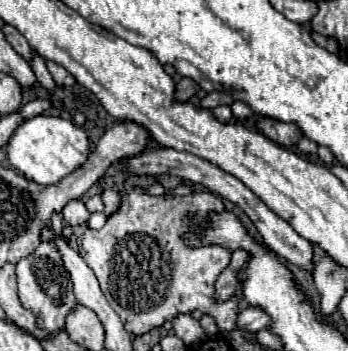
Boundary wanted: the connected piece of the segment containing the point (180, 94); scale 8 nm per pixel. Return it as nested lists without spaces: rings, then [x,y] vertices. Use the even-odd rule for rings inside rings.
[[[182,79],[180,83],[176,83],[174,101],[188,101],[196,91],[198,91],[198,85],[192,79]]]

